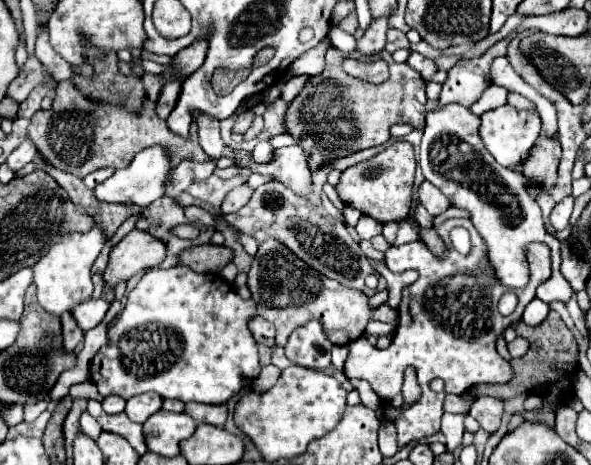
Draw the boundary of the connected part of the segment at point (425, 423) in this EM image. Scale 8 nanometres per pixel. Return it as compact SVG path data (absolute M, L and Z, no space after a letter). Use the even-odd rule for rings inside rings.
M446 219L442 225L438 225L434 229L436 229L436 233L440 235L440 239L446 245L446 255L444 257L436 257L426 247L424 241L412 241L412 243L398 245L398 247L392 245L386 251L386 267L390 271L400 273L400 271L416 269L420 273L418 281L412 283L410 287L406 287L404 293L402 293L402 301L398 305L398 327L394 331L392 345L386 347L386 349L378 349L378 347L372 347L372 343L368 339L360 337L360 339L350 343L350 355L346 359L346 375L350 379L364 379L364 381L368 381L372 385L372 389L376 391L376 395L380 397L380 401L390 405L390 407L394 407L394 409L402 407L402 393L400 393L400 389L402 389L402 381L404 381L404 369L408 365L416 367L416 371L418 371L418 385L422 389L422 397L412 407L402 409L402 413L394 419L398 449L404 449L406 445L418 443L418 441L422 441L422 439L426 439L426 437L430 437L430 435L440 431L440 417L444 415L444 399L446 399L446 395L450 395L450 393L460 395L460 393L468 391L474 385L480 385L480 383L502 385L502 383L508 383L512 379L512 367L510 367L508 361L504 361L498 355L496 339L504 333L504 329L512 321L522 317L524 307L534 299L536 287L540 283L544 283L544 279L548 279L550 273L552 273L552 269L550 269L550 249L544 243L528 245L526 261L530 265L530 283L524 289L516 289L516 295L520 299L518 307L516 307L516 311L512 315L502 317L500 311L498 311L498 299L502 297L502 293L506 289L504 289L504 285L500 285L500 281L496 281L496 275L492 273L492 265L488 265L488 249L484 245L484 239L478 235L476 227L472 225L472 221L468 221L468 219ZM454 227L466 227L470 231L472 249L470 249L468 255L460 255L448 243L448 233ZM432 379L442 379L444 381L444 391L442 393L436 393L436 391L430 389L430 381Z

